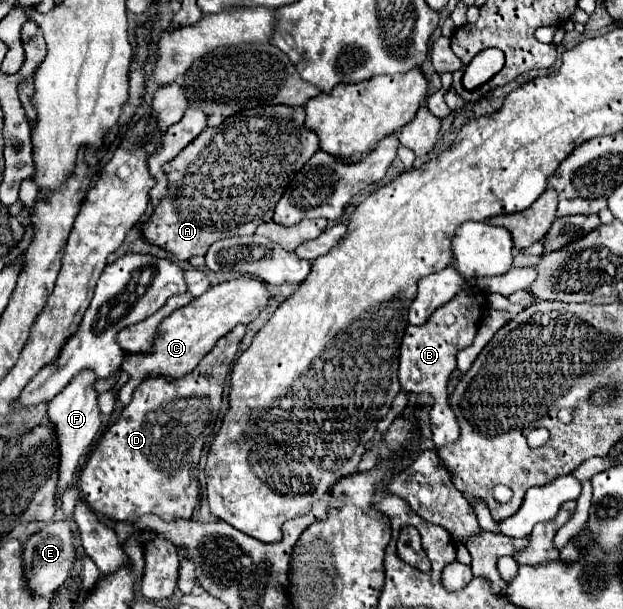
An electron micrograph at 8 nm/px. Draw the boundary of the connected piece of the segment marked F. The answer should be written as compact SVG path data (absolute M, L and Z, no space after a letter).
M90 371L78 373L66 385L66 389L62 389L48 405L48 423L54 425L54 433L58 437L58 449L60 449L56 495L62 495L72 485L72 479L78 469L78 461L90 449L90 445L100 429L100 411L98 411L98 401L96 401L98 393L92 387L94 381L96 381L94 373L90 373Z

